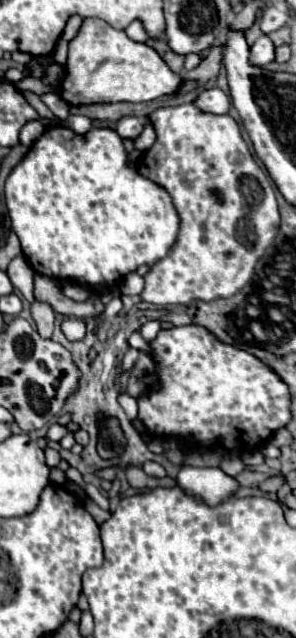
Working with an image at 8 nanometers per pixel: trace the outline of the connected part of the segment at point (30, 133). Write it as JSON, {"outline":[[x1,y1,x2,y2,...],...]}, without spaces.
{"outline":[[41,119,27,121,27,123,23,125,23,129,21,129,19,143,21,143,21,145,25,145,25,147,31,147,31,145,41,137,41,133,43,133,43,131,45,131,45,127,43,127]]}

